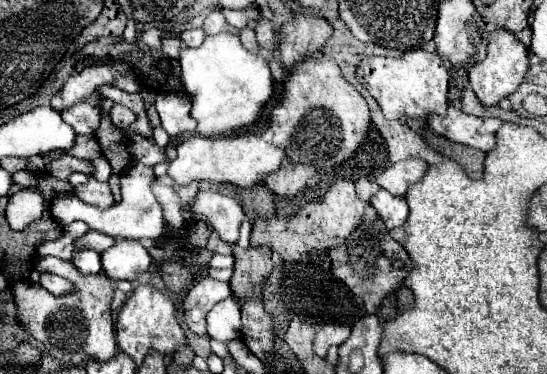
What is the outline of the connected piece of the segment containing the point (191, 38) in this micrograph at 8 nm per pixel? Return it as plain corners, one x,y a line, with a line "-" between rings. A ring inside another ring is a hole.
194,28
194,30
186,30
186,32
182,32
182,40
188,44
188,46
192,46
192,48
196,48
196,46
200,46
202,42
204,42
204,30
202,28

